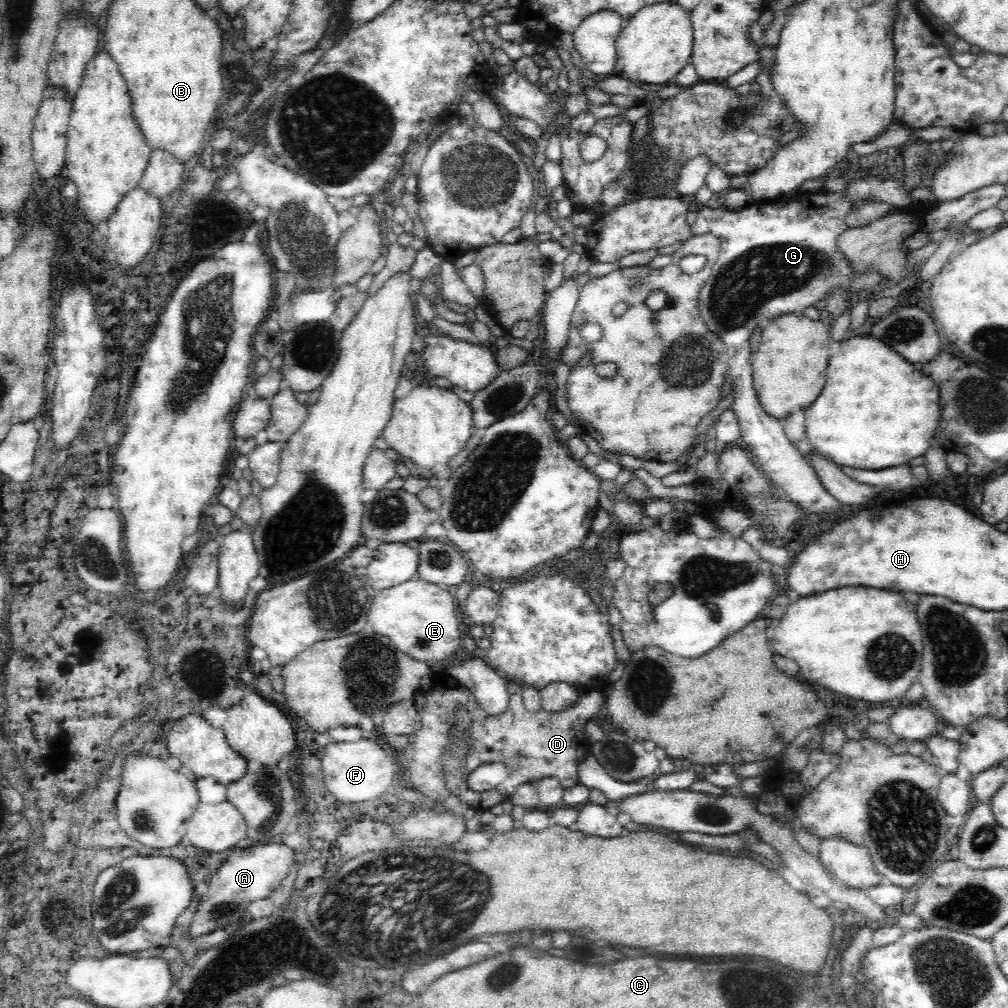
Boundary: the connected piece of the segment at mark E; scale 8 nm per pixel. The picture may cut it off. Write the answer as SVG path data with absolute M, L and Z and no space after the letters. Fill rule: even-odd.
M417 577L398 584L394 588L377 591L367 614L368 625L373 632L388 637L400 652L410 658L418 662L437 664L439 660L444 660L444 658L448 658L450 654L456 652L456 649L462 646L463 642L463 639L460 638L460 624L456 620L456 611L459 605L456 603L455 597L452 598L450 594L453 594L453 590L444 589L437 584L426 582Z

